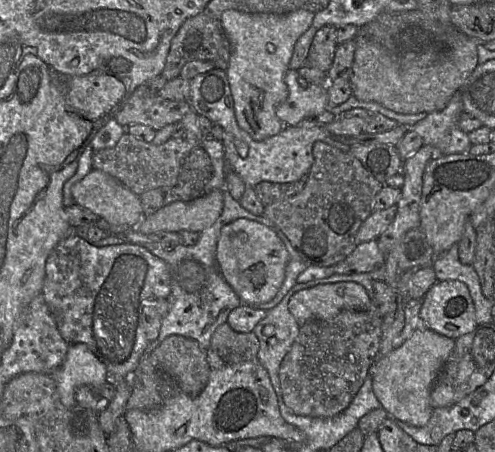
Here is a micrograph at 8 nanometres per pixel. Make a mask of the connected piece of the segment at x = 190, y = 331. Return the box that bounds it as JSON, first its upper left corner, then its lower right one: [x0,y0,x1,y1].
[145,191,308,352]

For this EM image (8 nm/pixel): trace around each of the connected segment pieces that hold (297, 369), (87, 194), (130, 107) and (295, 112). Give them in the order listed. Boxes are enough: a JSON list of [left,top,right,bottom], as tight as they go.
[[279,310,383,418],[71,169,143,229],[115,95,192,131],[276,69,329,126]]

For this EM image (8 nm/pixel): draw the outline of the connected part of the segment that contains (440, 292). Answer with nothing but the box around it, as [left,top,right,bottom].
[420,280,478,340]

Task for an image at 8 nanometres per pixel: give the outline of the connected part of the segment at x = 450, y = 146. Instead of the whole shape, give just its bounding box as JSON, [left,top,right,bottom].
[408,90,471,155]

